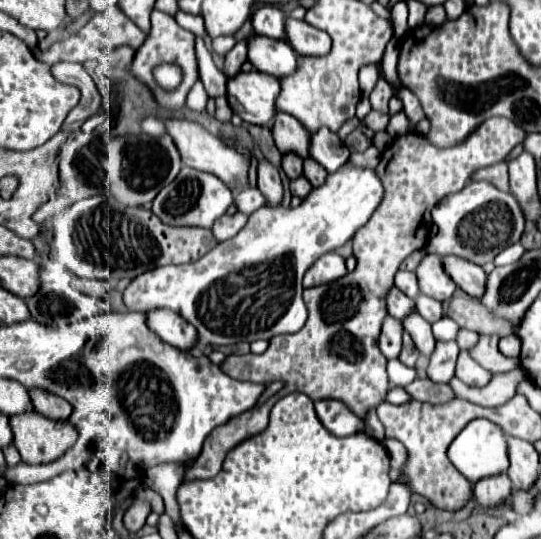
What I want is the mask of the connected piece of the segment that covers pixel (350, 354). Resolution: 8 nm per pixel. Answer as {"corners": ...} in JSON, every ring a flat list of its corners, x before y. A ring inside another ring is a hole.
{"corners":[[494,117,484,121,474,133,468,135,468,139,456,147,448,147,448,149,438,149,432,143,428,143,426,137,418,135,418,133,406,133,398,139,394,139,384,153,380,155,380,163,376,167,376,175,380,175,380,181,384,183,384,199,380,201,380,207,376,207,376,213,372,213,372,219,360,227,360,231,356,231,356,235,352,237,352,251,358,259,356,269,330,283,330,285,320,285,320,287,312,287,312,289,304,289,304,303,308,307,308,319,304,323,304,327,294,333,294,335,276,335,270,339,268,349,262,355,228,355,222,363,220,369,238,381,254,381,254,383,272,383,272,381,286,381,286,387,280,389,276,395,272,395,268,401,264,401,262,405,256,405,236,417,232,417,228,423,216,427,208,439,204,441,202,453,198,455,196,461,192,461,192,465,188,465,182,481,196,481,196,479,212,479,220,467,222,461,226,457,226,453,236,447,240,441,248,439,250,435,260,433,262,429,266,429,268,425,268,415,272,405,282,399,288,393,304,393,308,395,312,401,320,401,320,399,338,399,342,401,350,411,354,411,358,417,364,417,364,413,368,411,368,407,376,407,384,401,386,391,388,391,388,379,386,379,386,357,380,353,380,349,376,347,378,343,378,335,380,335,380,327,384,317,388,315,386,311,386,303,384,303,384,295,388,291,388,287,394,285,394,273,398,271,400,263,414,251,414,249,422,249,428,241,428,215,432,211,432,207,446,195,450,193,458,193,462,191,462,187,468,183,470,175,482,167,500,163,506,159,506,155,522,143,524,139,524,129,518,127,516,123,512,123,510,119,504,117]]}

